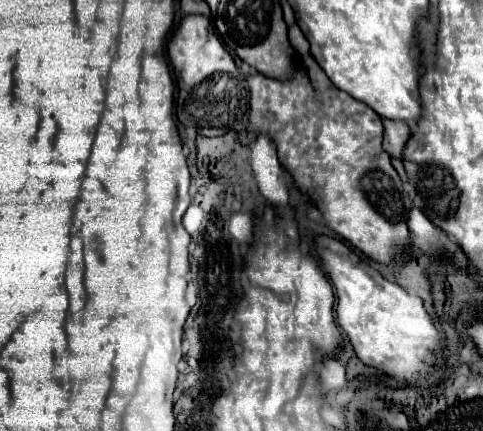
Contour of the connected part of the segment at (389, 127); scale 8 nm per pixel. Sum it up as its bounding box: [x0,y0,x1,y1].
[382,117,410,159]

